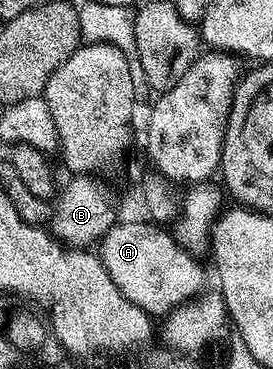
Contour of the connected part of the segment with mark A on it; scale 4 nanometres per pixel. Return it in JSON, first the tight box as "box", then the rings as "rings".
{"box":[98,221,205,316],"rings":[[[117,221],[100,239],[98,257],[126,300],[138,304],[150,316],[164,316],[205,289],[204,270],[193,255],[176,245],[175,237],[164,231],[167,229],[144,222]]]}

